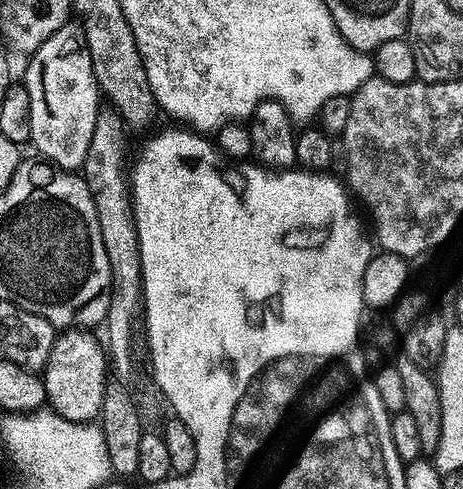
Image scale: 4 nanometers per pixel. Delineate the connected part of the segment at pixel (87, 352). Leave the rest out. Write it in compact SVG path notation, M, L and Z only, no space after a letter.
M70 328L61 331L52 341L52 349L42 369L42 379L46 390L46 404L62 418L92 422L100 415L106 352L91 331L82 328Z

